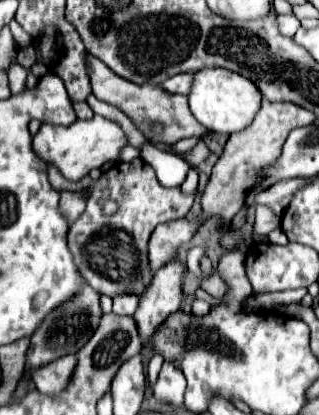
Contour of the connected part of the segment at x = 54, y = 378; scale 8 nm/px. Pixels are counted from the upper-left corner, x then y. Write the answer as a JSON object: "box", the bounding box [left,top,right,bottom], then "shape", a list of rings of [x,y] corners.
{"box":[27,354,75,396],"shape":[[[67,354],[45,366],[39,366],[33,370],[27,368],[27,374],[31,376],[31,382],[39,392],[55,396],[69,382],[69,370],[73,370],[73,364],[75,364],[75,356]]]}

